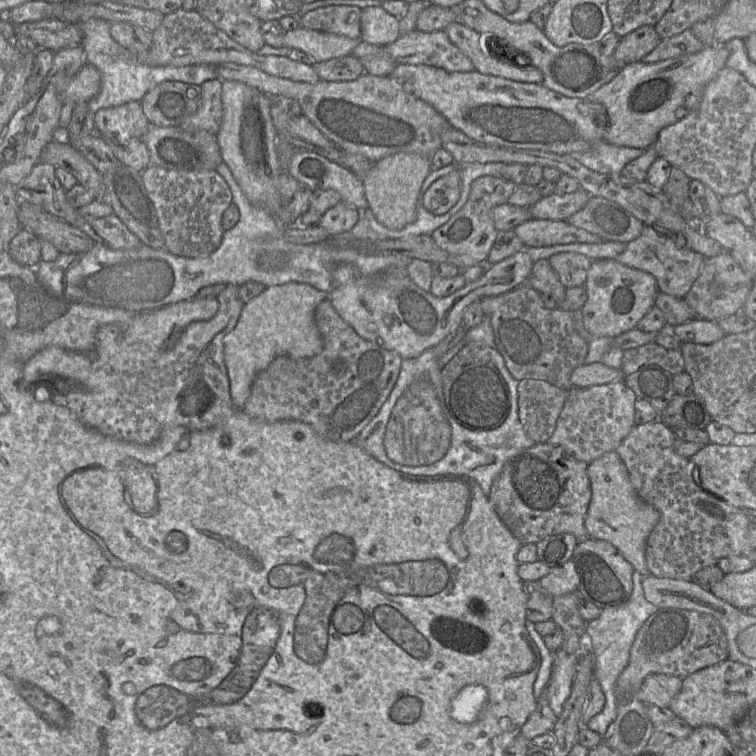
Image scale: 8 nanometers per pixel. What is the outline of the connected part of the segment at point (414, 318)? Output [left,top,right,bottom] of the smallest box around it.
[327,248,533,359]

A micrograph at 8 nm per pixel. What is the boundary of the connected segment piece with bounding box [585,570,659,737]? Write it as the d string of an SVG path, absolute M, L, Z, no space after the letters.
M634 570L633 573L633 591L629 600L622 606L602 609L597 619L587 622L587 649L594 656L595 672L594 677L599 682L605 704L600 713L590 719L585 725L589 729L599 733L601 737L605 735L609 725L617 716L617 699L615 695L615 686L618 677L629 662L630 649L634 642L638 630L644 622L659 608L645 599L642 579L645 576Z

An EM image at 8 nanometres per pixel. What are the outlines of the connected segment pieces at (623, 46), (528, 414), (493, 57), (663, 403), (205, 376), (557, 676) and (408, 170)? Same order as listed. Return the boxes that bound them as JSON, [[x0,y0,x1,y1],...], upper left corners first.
[[612,26,660,64],[519,380,568,443],[444,22,543,84],[624,365,677,413],[22,285,244,445],[546,648,578,717],[363,153,432,230]]

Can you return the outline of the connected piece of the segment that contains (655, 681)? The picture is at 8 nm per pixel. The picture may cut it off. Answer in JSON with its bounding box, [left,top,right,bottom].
[637,675,682,707]

